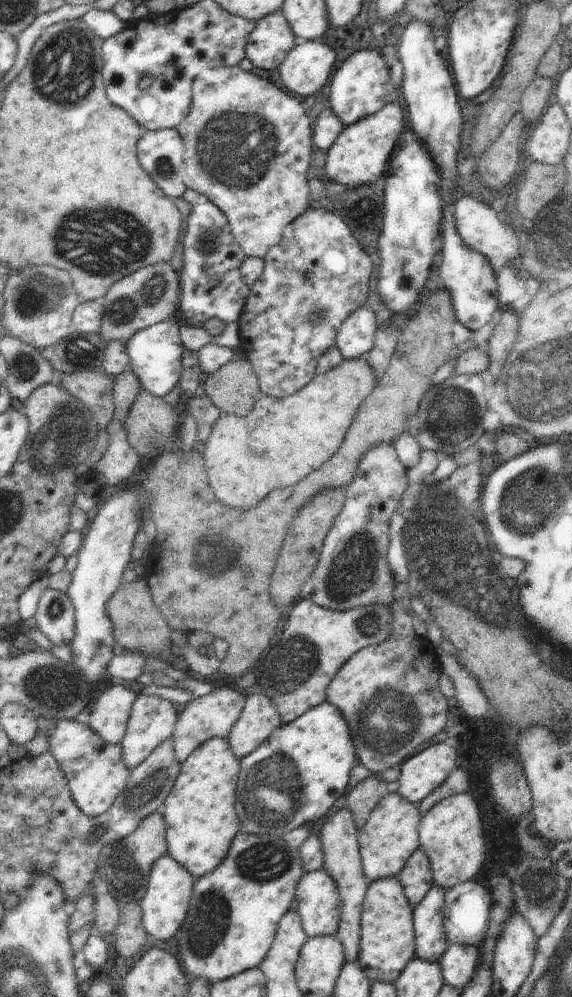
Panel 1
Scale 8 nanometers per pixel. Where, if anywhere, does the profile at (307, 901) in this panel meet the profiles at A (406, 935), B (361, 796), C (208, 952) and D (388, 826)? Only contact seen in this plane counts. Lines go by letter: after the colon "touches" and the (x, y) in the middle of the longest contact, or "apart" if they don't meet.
A: apart
B: apart
C: touches (296, 885)
D: apart

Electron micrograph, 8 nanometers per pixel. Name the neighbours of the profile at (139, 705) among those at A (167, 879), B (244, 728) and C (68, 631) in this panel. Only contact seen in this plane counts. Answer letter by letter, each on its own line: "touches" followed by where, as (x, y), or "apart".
A: apart
B: apart
C: apart

